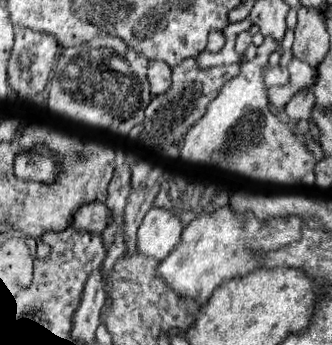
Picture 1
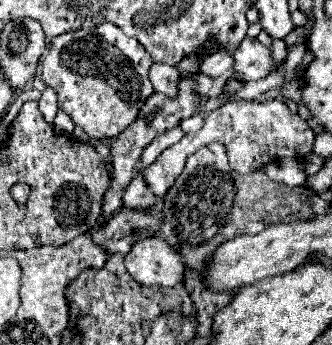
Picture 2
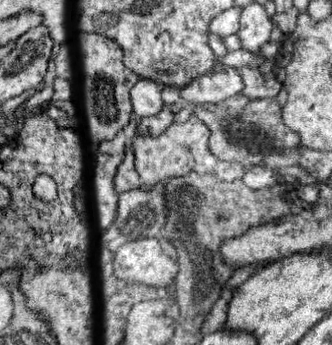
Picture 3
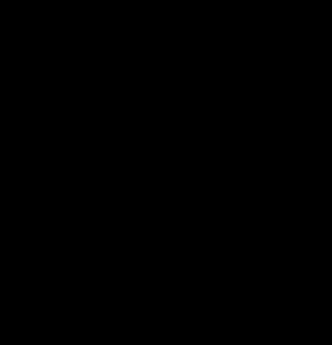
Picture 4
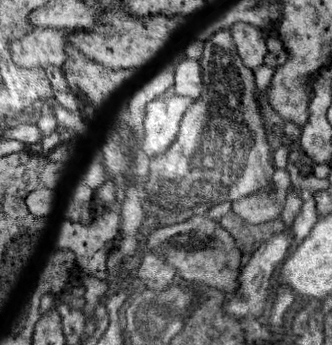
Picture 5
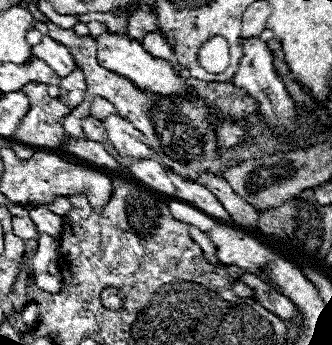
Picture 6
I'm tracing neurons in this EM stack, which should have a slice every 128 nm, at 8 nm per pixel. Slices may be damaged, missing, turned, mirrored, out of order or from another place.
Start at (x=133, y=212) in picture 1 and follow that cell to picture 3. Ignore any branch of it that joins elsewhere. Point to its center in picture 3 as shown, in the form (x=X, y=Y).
(x=128, y=179)

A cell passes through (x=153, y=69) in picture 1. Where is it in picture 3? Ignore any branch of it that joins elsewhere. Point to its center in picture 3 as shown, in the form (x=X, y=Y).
(x=146, y=95)

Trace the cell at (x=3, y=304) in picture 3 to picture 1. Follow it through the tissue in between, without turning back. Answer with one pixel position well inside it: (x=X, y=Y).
(x=13, y=263)

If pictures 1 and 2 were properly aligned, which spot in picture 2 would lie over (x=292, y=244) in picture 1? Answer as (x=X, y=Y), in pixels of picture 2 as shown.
(x=286, y=266)

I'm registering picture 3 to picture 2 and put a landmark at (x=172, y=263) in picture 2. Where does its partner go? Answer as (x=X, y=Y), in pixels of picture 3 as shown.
(x=153, y=263)

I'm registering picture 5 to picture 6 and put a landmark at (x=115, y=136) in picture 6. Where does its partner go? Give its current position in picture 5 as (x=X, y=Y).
(x=171, y=90)

